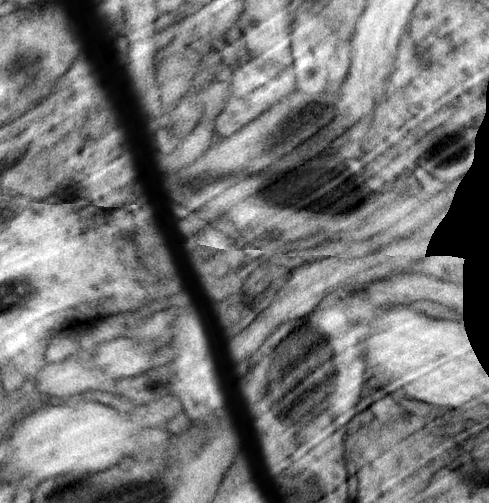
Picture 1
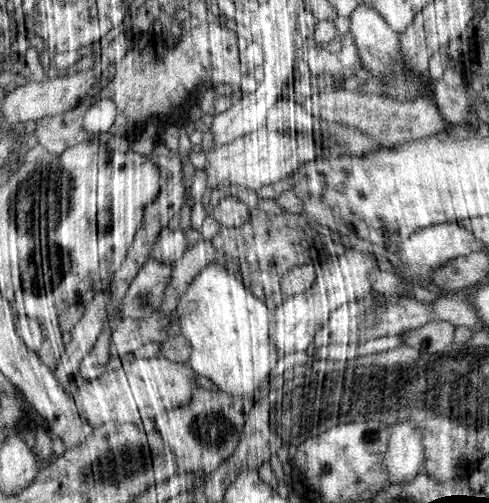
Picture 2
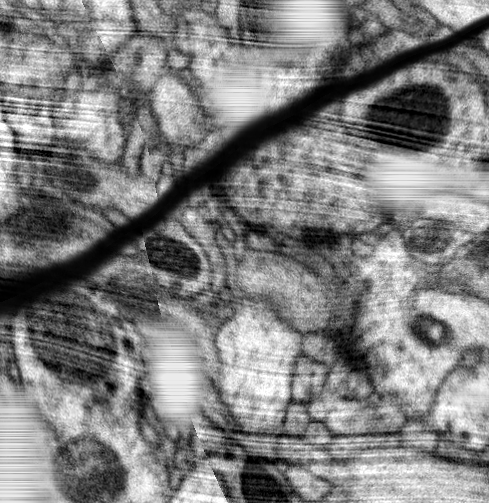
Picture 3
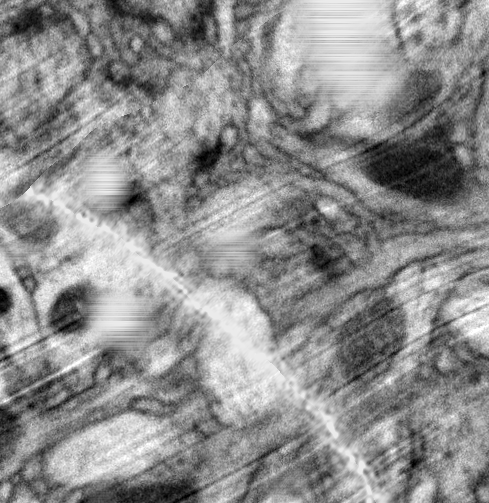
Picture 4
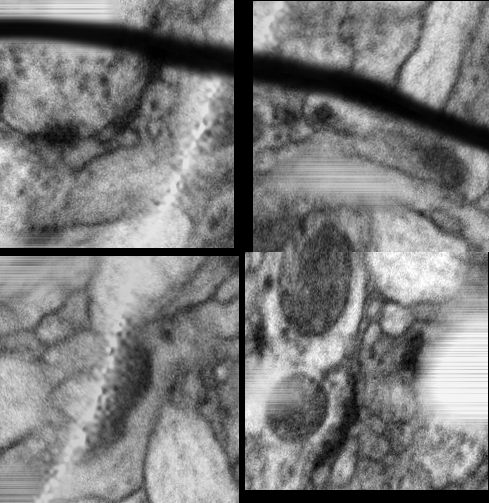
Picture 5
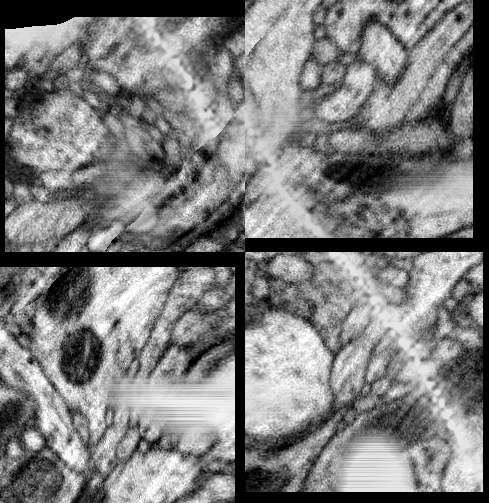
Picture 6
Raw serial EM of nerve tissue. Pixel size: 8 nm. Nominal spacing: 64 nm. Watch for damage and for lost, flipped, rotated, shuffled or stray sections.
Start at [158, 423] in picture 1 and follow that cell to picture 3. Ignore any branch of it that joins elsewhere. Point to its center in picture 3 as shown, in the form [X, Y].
[298, 453]

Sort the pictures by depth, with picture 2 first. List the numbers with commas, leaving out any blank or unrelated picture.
2, 6, 4, 1, 5, 3

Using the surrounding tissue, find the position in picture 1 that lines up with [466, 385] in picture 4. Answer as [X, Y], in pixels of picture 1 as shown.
[399, 427]

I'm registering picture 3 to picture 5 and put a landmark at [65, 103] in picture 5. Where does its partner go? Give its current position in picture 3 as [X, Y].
[306, 201]

